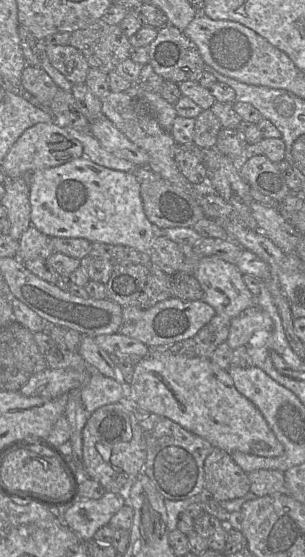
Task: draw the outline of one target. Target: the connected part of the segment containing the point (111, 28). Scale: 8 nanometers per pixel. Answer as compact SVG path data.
M101 19L84 29L72 32L69 45L77 48L84 55L90 68L106 74L114 71L131 54L129 38L124 35L120 26L109 25Z

